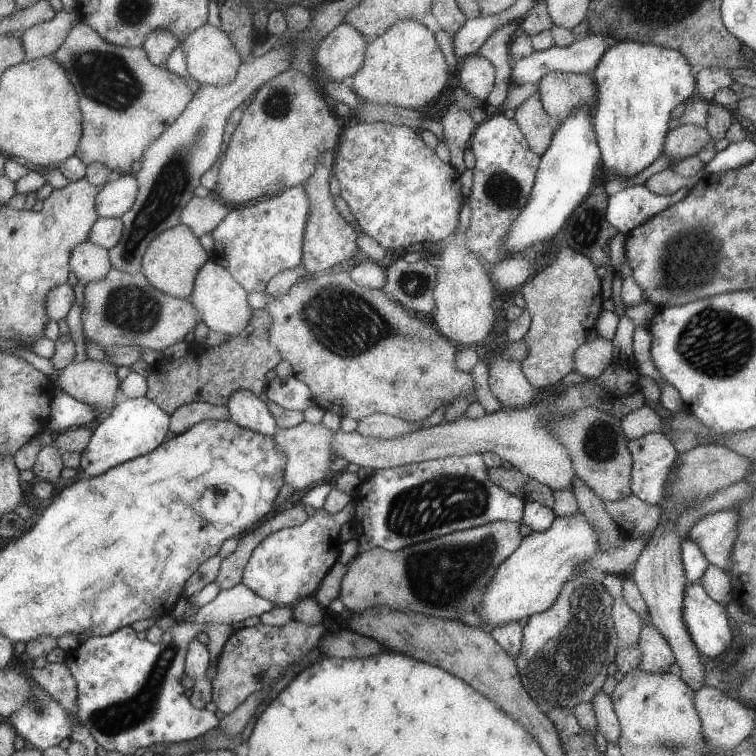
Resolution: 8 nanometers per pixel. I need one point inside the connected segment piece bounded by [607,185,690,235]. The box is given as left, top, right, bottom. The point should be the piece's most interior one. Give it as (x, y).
(630, 207)

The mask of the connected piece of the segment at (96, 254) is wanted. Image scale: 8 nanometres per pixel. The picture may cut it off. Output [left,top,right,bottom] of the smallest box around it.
[70,240,113,285]

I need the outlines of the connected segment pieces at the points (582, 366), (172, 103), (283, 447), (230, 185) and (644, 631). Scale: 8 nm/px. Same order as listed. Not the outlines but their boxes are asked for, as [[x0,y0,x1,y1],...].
[[573,336,613,380],[49,20,195,174],[274,420,336,490],[212,68,340,208],[638,610,676,674]]

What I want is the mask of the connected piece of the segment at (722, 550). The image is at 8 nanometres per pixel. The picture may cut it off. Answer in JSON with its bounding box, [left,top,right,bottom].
[686,509,740,570]

